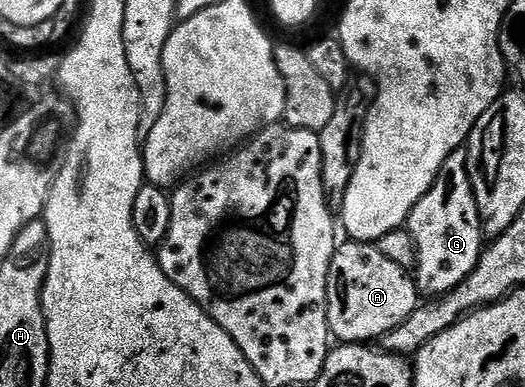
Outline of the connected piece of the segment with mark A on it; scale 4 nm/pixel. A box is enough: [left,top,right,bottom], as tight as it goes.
[326,240,420,344]

